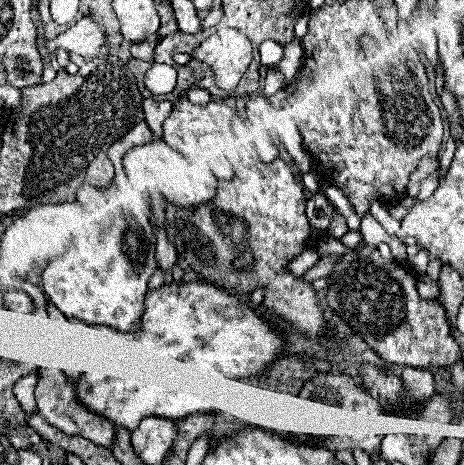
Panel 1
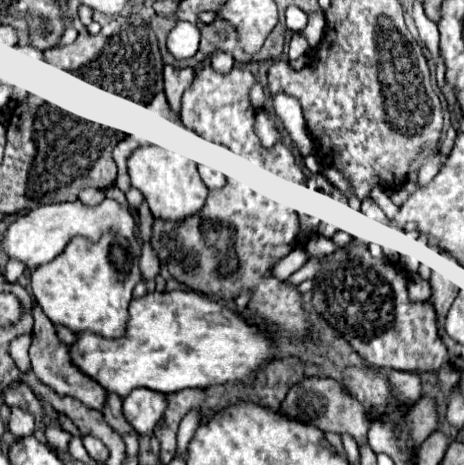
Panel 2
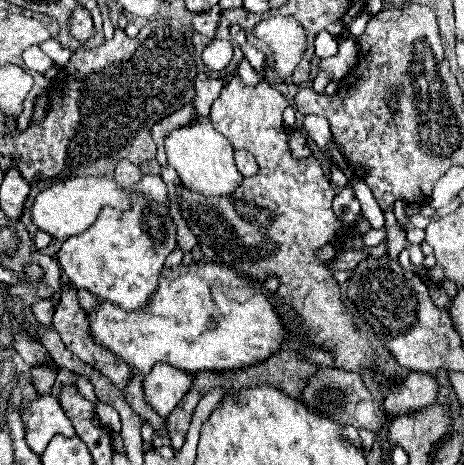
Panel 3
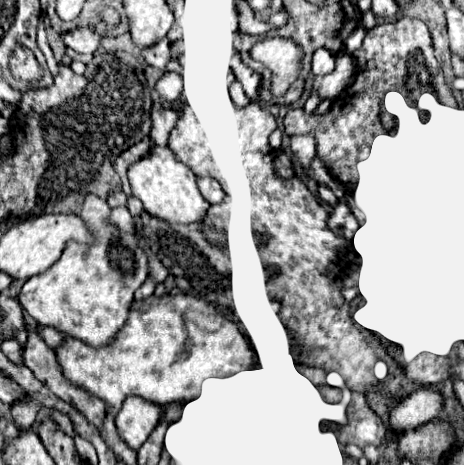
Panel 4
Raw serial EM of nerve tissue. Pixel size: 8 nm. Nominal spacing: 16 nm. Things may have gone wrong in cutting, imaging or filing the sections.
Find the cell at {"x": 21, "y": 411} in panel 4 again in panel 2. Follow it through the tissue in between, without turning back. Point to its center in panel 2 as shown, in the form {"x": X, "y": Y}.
{"x": 22, "y": 426}

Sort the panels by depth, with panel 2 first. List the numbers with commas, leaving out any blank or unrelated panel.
2, 1, 3, 4

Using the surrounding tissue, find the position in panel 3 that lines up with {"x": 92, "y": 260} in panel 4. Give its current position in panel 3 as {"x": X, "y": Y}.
{"x": 125, "y": 225}

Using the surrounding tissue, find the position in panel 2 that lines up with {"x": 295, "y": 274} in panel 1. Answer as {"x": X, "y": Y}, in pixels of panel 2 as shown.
{"x": 281, "y": 276}

